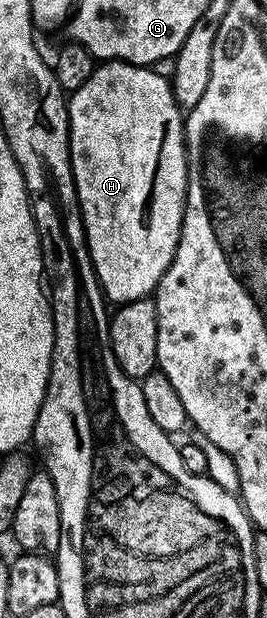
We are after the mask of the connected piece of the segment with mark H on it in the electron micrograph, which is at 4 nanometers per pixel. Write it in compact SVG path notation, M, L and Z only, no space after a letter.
M103 61L95 65L92 76L84 80L79 90L73 91L68 98L70 112L70 163L74 173L74 183L78 193L78 203L82 209L82 219L86 229L86 243L90 249L90 259L98 282L102 286L103 295L115 305L135 302L136 299L149 297L158 287L159 280L171 266L174 253L180 240L182 217L186 207L186 132L184 129L184 111L174 99L174 89L170 80L164 76L156 76L149 66L133 66L130 62Z

